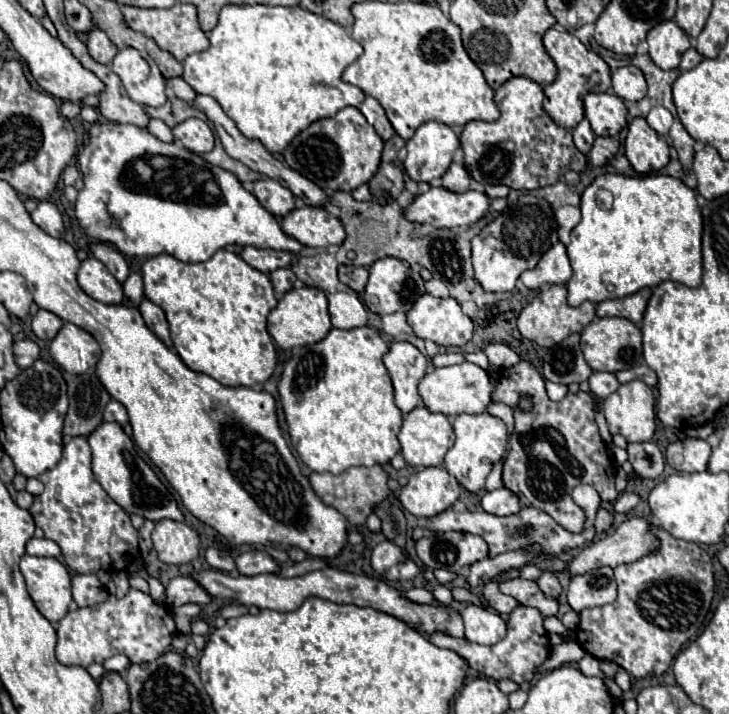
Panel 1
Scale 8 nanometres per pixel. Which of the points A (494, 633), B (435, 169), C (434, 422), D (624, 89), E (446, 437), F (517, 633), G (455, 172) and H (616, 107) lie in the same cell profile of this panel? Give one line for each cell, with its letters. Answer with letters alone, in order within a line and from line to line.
A
B
C E
D
F
G
H

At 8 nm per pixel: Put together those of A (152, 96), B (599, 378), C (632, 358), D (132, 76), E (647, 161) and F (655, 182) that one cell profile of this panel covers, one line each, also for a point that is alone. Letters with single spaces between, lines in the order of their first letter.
A D
B
C
E
F

